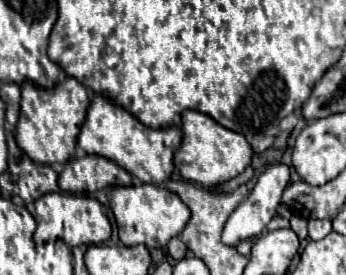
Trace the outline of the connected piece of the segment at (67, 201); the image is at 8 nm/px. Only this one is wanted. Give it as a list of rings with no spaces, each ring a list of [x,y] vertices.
[[[46,193],[36,201],[36,244],[51,243],[62,240],[69,249],[88,243],[104,243],[110,239],[110,221],[102,211],[98,199],[90,195],[64,195],[64,193]]]

